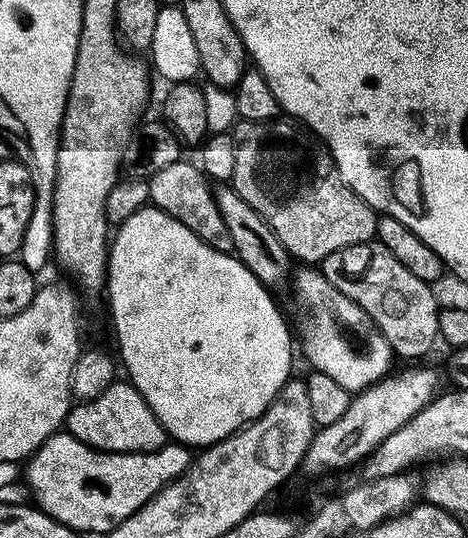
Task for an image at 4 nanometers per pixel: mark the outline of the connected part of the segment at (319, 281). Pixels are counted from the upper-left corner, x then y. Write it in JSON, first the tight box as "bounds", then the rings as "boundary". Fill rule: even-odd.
{"bounds":[292,269,396,396],"boundary":[[[302,269],[306,270],[299,274],[297,271],[292,286],[298,289],[299,300],[311,310],[306,318],[306,327],[302,330],[300,350],[306,353],[307,360],[314,365],[313,369],[324,376],[332,376],[332,380],[343,385],[351,396],[357,396],[377,382],[391,377],[396,355],[373,318],[364,312],[364,308],[348,300],[348,296],[332,288],[321,269]]]}

